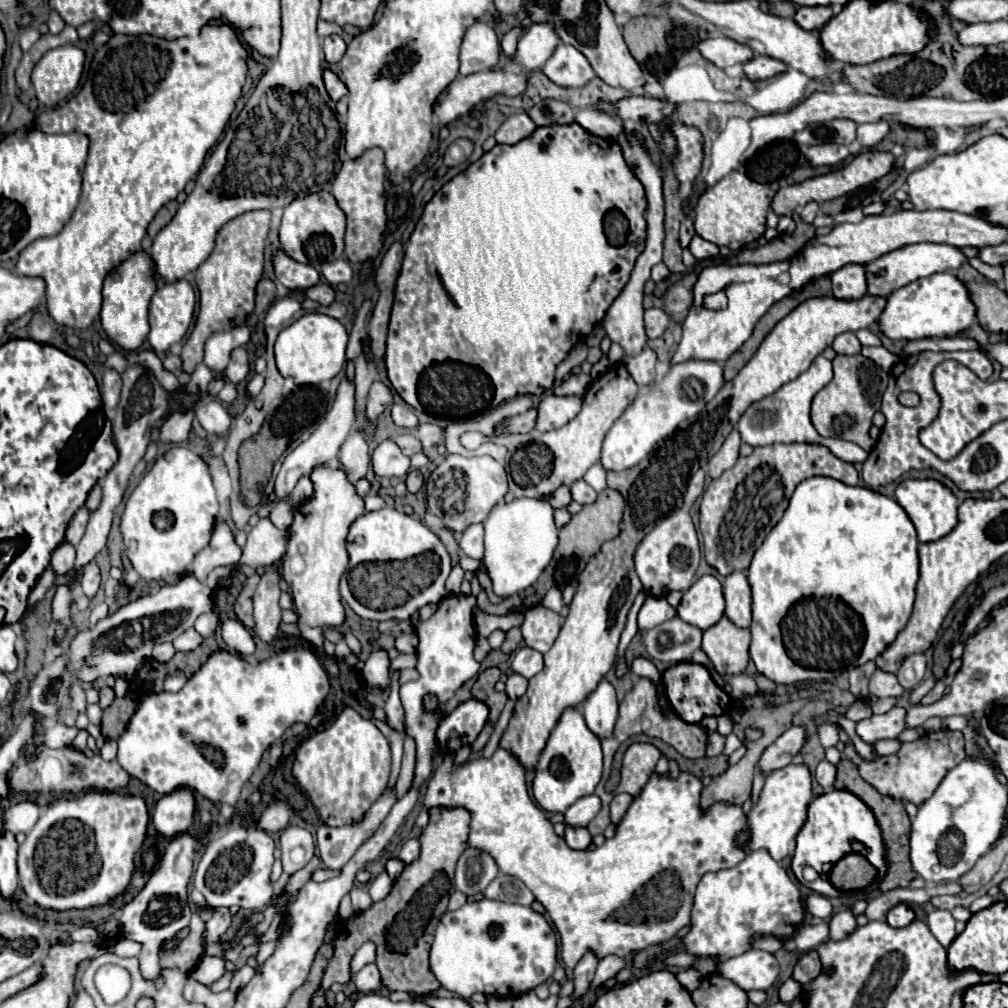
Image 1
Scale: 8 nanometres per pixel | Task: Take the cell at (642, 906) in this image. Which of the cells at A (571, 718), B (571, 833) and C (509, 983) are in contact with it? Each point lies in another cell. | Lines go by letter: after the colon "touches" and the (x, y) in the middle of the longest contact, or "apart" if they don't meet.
A: touches (537, 804)
B: touches (572, 847)
C: touches (551, 925)

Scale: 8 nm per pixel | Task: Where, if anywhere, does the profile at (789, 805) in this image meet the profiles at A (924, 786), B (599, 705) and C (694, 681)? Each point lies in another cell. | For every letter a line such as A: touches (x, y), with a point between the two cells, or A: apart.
A: apart
B: apart
C: apart

